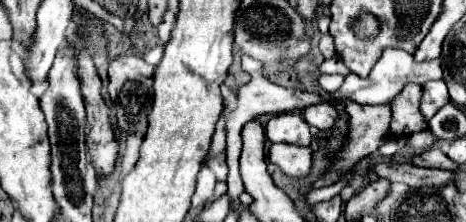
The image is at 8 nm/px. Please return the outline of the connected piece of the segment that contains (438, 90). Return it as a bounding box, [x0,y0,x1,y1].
[421,80,449,120]

